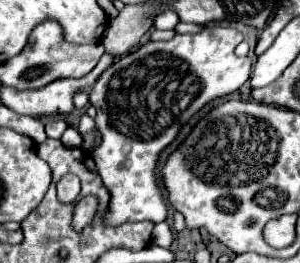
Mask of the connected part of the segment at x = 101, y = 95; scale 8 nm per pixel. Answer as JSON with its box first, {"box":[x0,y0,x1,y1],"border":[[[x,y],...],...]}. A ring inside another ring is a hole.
{"box":[89,25,251,225],"border":[[[209,25],[195,35],[175,35],[171,41],[147,41],[137,51],[121,55],[109,65],[89,89],[89,101],[97,109],[97,129],[103,135],[101,145],[91,153],[103,185],[109,189],[111,201],[103,215],[103,225],[123,225],[135,221],[161,223],[167,217],[167,207],[157,189],[155,165],[159,153],[175,139],[179,129],[209,101],[237,91],[251,75],[249,57],[237,57],[233,51],[243,41],[237,29]]]}

